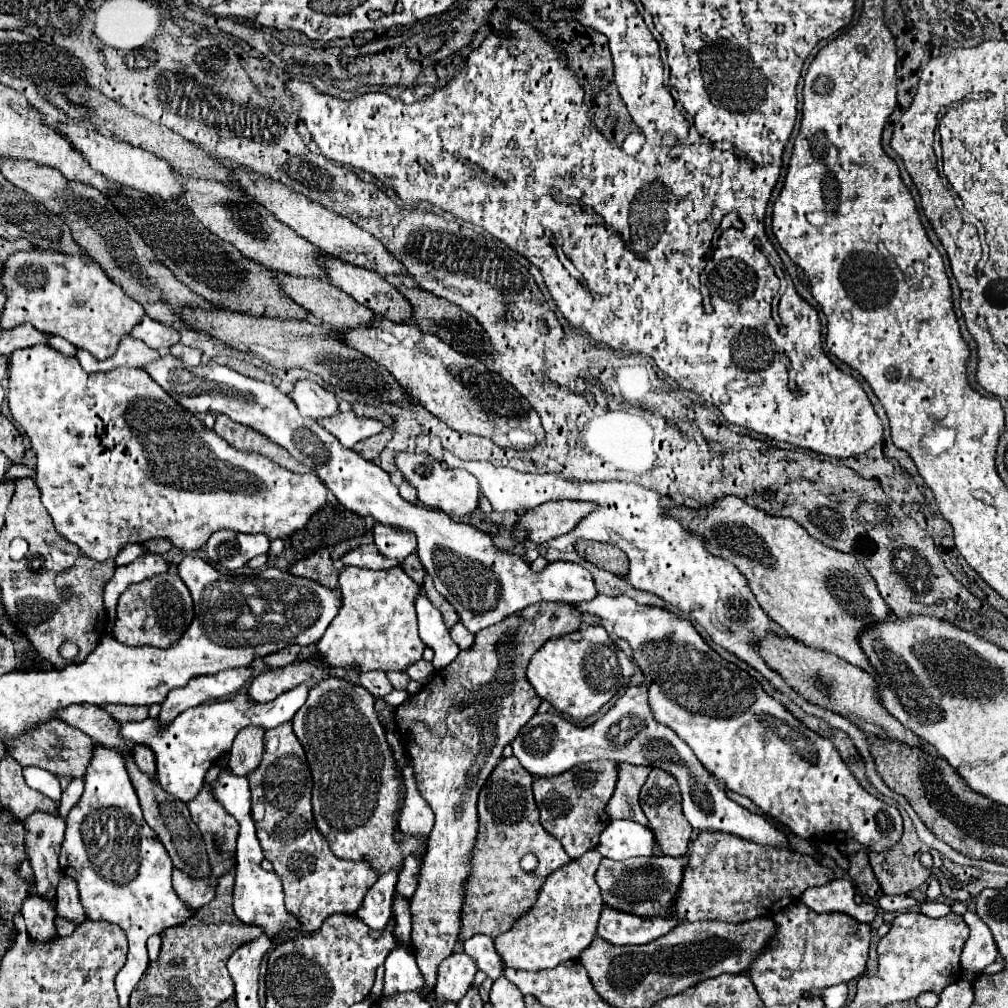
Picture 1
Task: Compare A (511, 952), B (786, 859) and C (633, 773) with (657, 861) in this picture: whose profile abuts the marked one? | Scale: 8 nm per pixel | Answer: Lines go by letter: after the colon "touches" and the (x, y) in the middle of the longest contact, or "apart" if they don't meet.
A: touches (598, 884)
B: touches (680, 883)
C: apart

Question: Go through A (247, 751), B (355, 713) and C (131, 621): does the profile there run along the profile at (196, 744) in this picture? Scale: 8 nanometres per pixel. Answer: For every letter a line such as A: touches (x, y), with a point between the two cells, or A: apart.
A: touches (242, 730)
B: touches (302, 704)
C: apart

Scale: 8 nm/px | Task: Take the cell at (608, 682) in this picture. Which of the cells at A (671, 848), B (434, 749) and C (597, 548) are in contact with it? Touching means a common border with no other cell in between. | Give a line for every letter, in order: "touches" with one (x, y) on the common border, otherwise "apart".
A: apart
B: touches (539, 649)
C: apart

